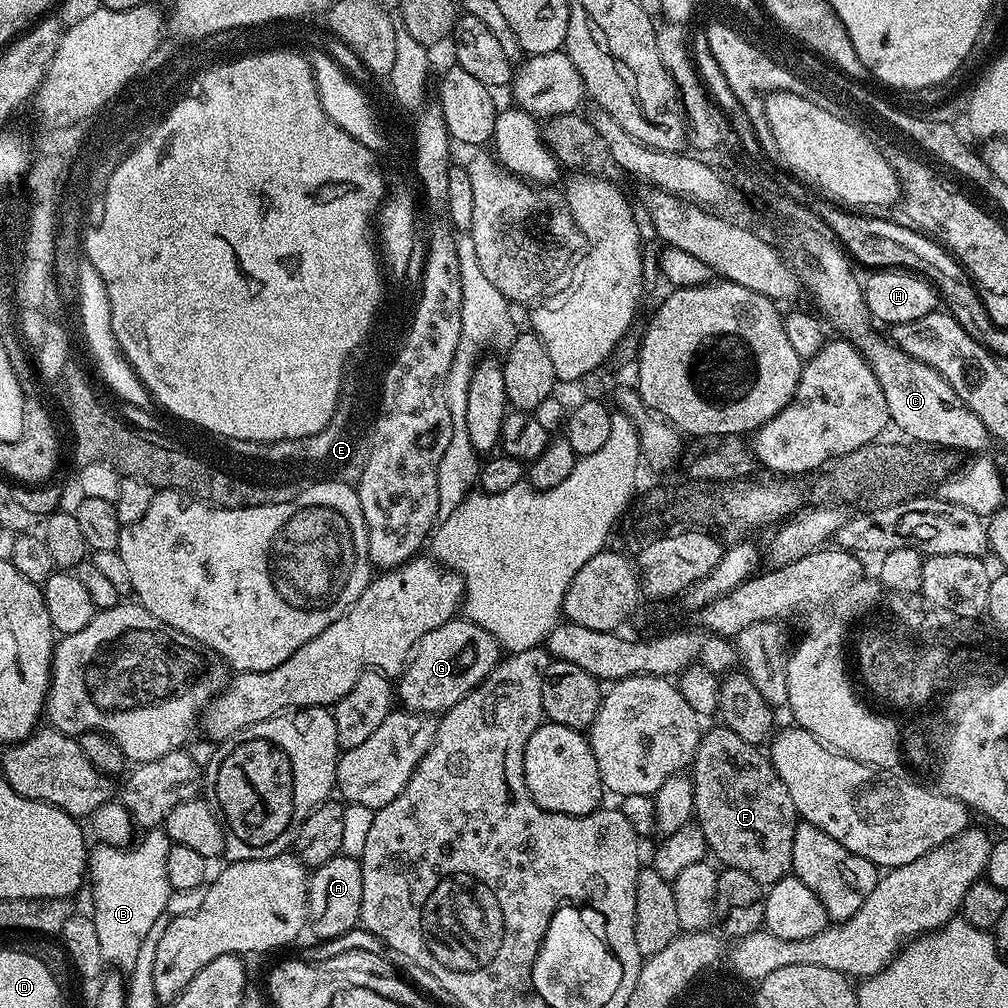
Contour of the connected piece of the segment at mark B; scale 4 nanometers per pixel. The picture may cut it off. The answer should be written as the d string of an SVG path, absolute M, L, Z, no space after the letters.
M162 828L149 829L143 836L140 842L138 840L127 847L95 843L86 858L86 872L89 885L92 884L94 900L91 917L98 935L98 946L102 946L105 962L124 968L120 970L130 970L136 963L142 940L156 918L167 911L168 896L172 891L166 876L166 858L172 845L171 840Z

